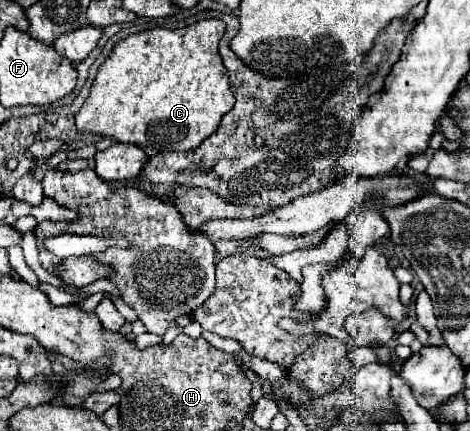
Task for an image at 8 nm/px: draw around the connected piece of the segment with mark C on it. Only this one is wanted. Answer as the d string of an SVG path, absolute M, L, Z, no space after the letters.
M208 18L178 30L154 28L120 40L104 64L98 68L90 96L76 114L76 126L82 132L94 132L118 142L148 146L162 152L194 150L206 140L222 116L234 106L234 94L228 84L228 72L218 54L218 42L226 26L218 18Z

